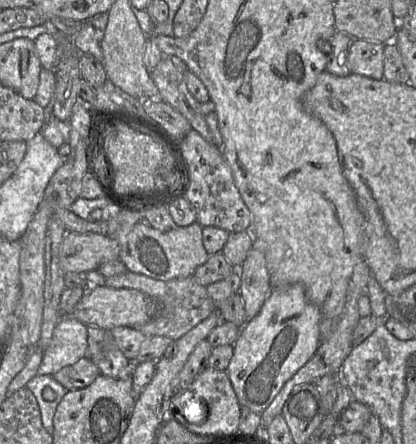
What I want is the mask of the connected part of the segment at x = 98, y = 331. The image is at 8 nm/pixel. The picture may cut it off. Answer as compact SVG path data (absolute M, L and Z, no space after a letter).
M87 325L88 347L86 358L100 369L101 374L119 378L132 374L133 363L113 343L110 332L94 325Z

